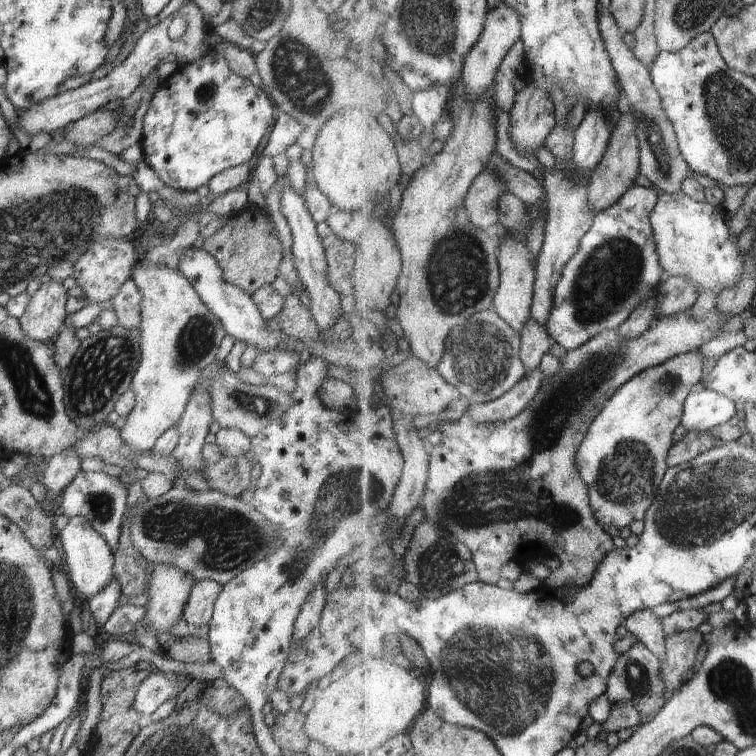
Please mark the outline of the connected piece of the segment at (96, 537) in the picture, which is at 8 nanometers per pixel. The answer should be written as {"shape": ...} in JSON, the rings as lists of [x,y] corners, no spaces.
{"shape":[[[83,516],[70,517],[63,531],[57,534],[57,543],[61,546],[65,572],[71,581],[72,588],[85,601],[110,584],[115,562],[113,552],[104,538],[96,532],[95,527],[90,526],[89,520]]]}

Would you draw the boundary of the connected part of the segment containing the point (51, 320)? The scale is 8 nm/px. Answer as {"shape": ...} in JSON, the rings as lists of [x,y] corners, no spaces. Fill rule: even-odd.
{"shape":[[[55,280],[41,283],[19,318],[22,332],[32,340],[51,345],[68,315],[65,307],[68,297],[62,283]]]}

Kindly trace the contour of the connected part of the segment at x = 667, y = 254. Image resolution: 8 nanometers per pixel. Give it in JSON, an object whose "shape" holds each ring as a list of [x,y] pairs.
{"shape":[[[683,190],[677,193],[659,191],[659,194],[651,220],[662,266],[665,268],[664,282],[674,276],[682,276],[694,280],[700,288],[700,294],[711,290],[718,295],[738,284],[744,276],[749,252],[742,252],[738,244],[740,238],[734,236],[724,211],[720,212],[710,202],[690,198]]]}

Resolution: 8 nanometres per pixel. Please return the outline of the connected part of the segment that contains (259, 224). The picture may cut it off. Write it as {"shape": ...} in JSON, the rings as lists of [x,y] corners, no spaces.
{"shape":[[[248,201],[240,210],[228,214],[228,220],[216,233],[203,240],[202,247],[216,259],[223,272],[223,279],[249,295],[276,280],[283,257],[273,222],[269,214],[261,210],[262,208]]]}

